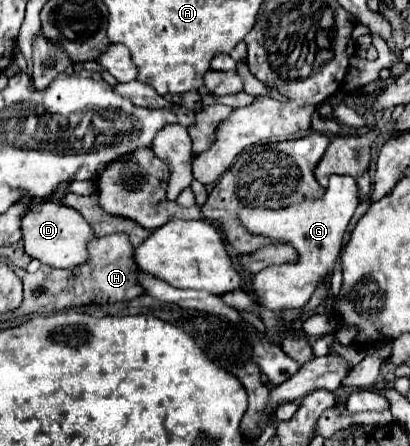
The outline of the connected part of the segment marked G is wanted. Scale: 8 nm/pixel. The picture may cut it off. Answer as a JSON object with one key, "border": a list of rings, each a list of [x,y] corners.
{"border":[[[332,176],[326,194],[320,200],[308,200],[302,204],[292,204],[282,210],[268,208],[244,208],[240,210],[240,222],[252,232],[260,236],[268,236],[274,240],[284,240],[292,244],[300,260],[296,264],[268,266],[260,270],[252,278],[252,294],[260,298],[262,306],[278,312],[280,308],[302,308],[316,286],[332,276],[332,268],[342,246],[342,236],[348,228],[348,222],[358,206],[358,186],[352,176]]]}

